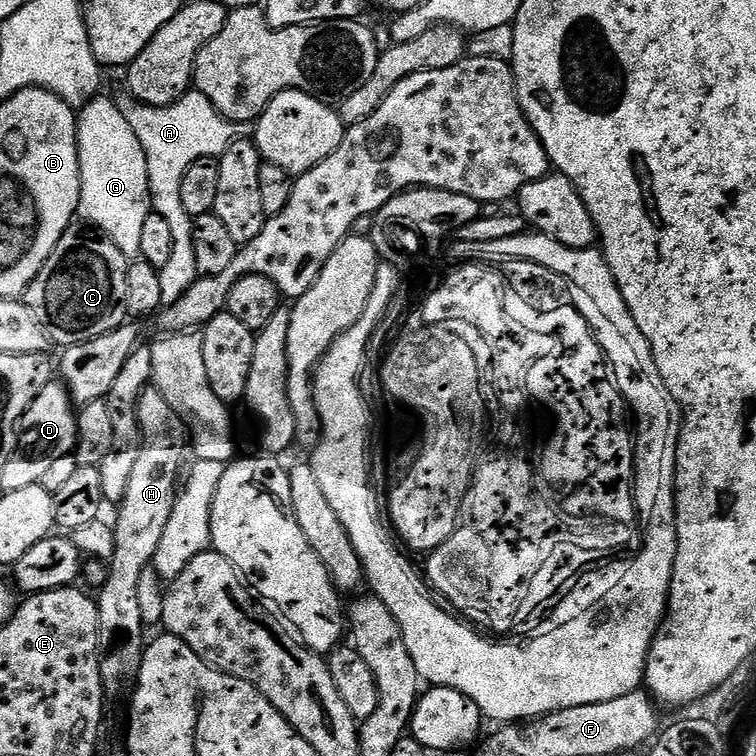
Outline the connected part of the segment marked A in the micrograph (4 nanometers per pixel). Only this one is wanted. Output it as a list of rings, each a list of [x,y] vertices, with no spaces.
[[[189,90],[178,102],[170,106],[155,108],[133,100],[131,95],[124,94],[118,100],[122,115],[142,142],[142,150],[146,150],[146,166],[152,191],[152,206],[162,218],[166,218],[170,230],[174,233],[174,254],[170,254],[170,262],[159,269],[162,282],[162,298],[165,305],[176,304],[194,281],[198,279],[194,262],[194,238],[192,222],[194,217],[186,214],[186,206],[182,204],[182,178],[190,166],[199,160],[219,158],[236,140],[247,140],[253,135],[252,124],[233,124],[222,116],[200,92]]]

